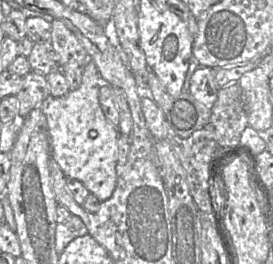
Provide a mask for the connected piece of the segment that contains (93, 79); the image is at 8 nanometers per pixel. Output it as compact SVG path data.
M90 61L83 69L80 85L67 94L46 99L43 105L50 138L52 159L67 178L80 181L99 201L109 199L117 184L118 138L119 131L104 115L99 104L99 89L103 85L95 64Z

